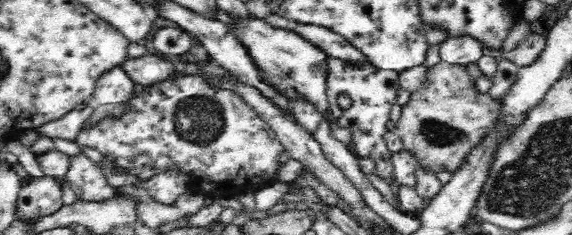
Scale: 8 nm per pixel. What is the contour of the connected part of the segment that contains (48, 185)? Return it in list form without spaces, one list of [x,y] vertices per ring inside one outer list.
[[[50,176],[33,177],[24,188],[20,188],[17,201],[17,217],[40,217],[52,215],[61,210],[62,185]]]

